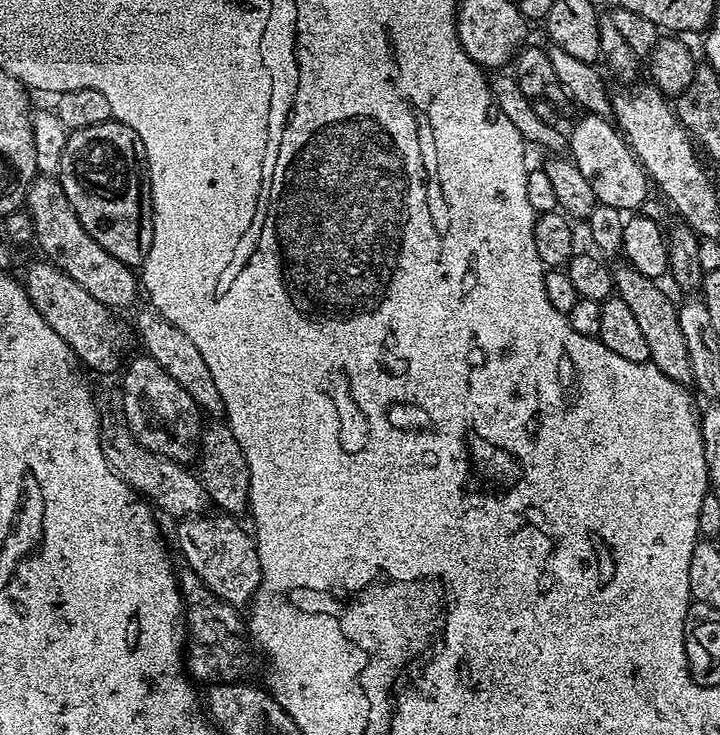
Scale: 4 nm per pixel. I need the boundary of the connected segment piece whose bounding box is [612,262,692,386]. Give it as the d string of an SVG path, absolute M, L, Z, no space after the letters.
M620 262L620 265L612 268L612 283L620 300L626 302L626 306L630 306L630 311L633 312L634 319L642 330L642 335L646 337L646 346L650 346L648 355L650 363L658 370L662 370L662 374L666 374L666 378L685 386L691 385L690 350L686 350L686 338L682 334L682 326L678 326L677 305L675 303L672 305L671 298L659 288L661 285L657 281L638 274L638 270L634 270L632 265L627 262Z

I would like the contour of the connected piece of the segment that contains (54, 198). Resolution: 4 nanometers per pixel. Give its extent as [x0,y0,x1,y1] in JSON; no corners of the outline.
[26,175,142,310]

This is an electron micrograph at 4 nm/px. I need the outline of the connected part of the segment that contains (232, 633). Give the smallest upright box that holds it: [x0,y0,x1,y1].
[178,567,246,682]

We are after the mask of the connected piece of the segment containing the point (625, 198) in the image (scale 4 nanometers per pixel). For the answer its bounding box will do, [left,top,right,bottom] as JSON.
[570,114,650,214]

